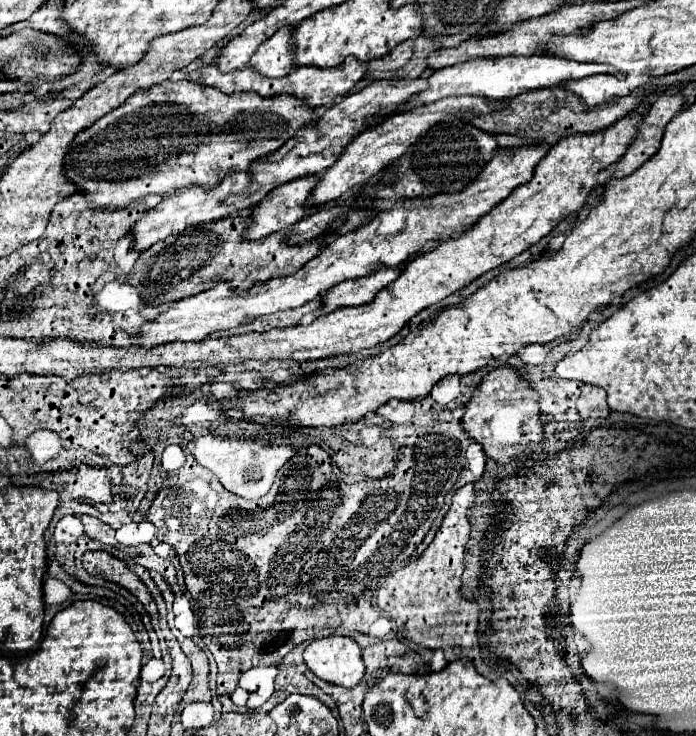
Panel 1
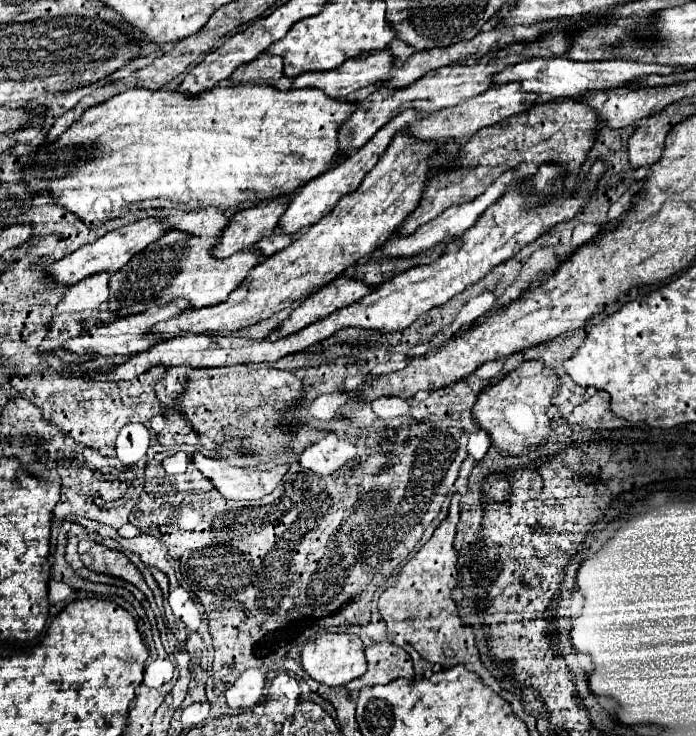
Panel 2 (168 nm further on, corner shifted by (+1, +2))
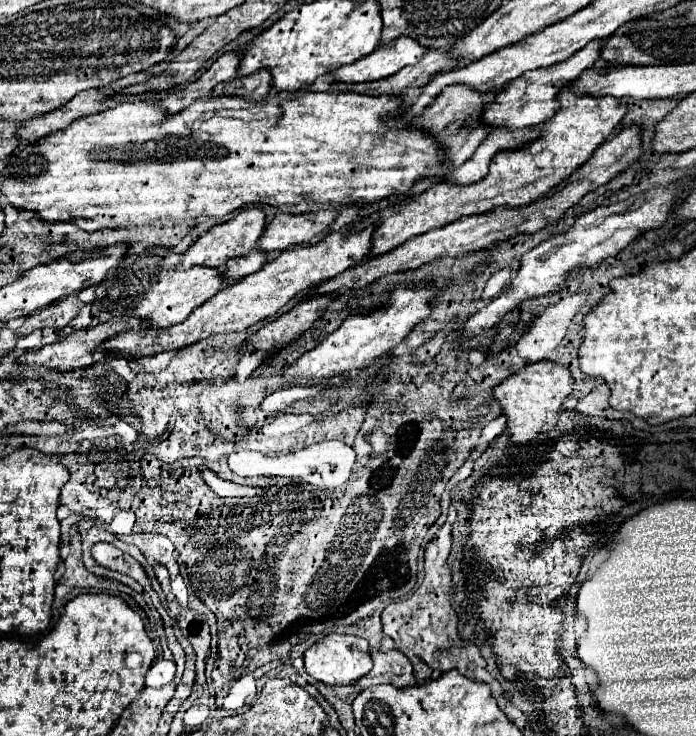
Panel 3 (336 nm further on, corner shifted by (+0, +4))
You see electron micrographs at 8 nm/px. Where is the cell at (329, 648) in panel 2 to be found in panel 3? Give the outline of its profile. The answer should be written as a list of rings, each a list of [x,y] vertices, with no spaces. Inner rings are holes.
[[[326,635],[322,641],[314,643],[304,653],[304,669],[310,677],[326,683],[326,685],[350,685],[356,683],[360,677],[364,677],[372,669],[370,659],[370,645],[366,639],[354,637],[354,635]]]

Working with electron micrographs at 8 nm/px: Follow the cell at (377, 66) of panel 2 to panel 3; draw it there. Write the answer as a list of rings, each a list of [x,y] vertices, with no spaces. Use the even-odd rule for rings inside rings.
[[[402,35],[394,39],[394,43],[382,45],[364,59],[358,59],[352,65],[340,67],[336,73],[336,81],[344,83],[364,83],[364,81],[378,81],[398,73],[406,65],[414,65],[422,59],[428,47],[414,43],[414,39]]]

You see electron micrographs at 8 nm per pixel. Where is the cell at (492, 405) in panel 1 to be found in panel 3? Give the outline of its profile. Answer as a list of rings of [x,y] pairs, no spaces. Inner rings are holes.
[[[538,361],[524,365],[518,373],[504,379],[496,389],[494,397],[500,403],[504,415],[508,417],[508,431],[512,443],[526,443],[536,439],[540,433],[546,433],[558,423],[558,413],[562,401],[572,393],[574,379],[570,377],[568,367],[552,363],[552,361]]]

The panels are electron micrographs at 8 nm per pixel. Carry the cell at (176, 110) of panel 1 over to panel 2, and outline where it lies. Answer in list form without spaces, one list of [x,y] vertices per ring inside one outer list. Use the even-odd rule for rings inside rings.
[[[245,83],[245,85],[235,85],[235,87],[213,87],[205,93],[199,93],[199,97],[183,97],[183,93],[179,93],[179,91],[163,91],[163,89],[151,91],[147,87],[133,87],[133,89],[127,89],[119,95],[115,95],[113,99],[109,99],[101,105],[87,109],[83,113],[83,117],[79,121],[75,121],[63,135],[59,135],[51,143],[47,143],[45,149],[41,147],[35,155],[31,153],[31,157],[25,161],[25,167],[23,167],[25,169],[23,179],[27,181],[29,191],[49,189],[53,193],[53,197],[57,199],[55,203],[63,205],[65,209],[69,209],[71,213],[81,217],[81,221],[85,221],[85,225],[89,225],[91,229],[95,229],[97,223],[105,223],[109,219],[115,219],[115,217],[121,217],[121,215],[127,215],[127,213],[133,213],[133,211],[145,209],[145,207],[173,207],[173,209],[181,209],[181,211],[195,211],[195,209],[205,209],[205,207],[233,209],[235,205],[239,205],[243,201],[275,199],[281,195],[291,195],[299,185],[305,185],[307,181],[311,181],[319,173],[325,173],[333,165],[333,161],[337,159],[337,153],[339,153],[337,151],[337,129],[349,117],[349,113],[353,113],[353,103],[335,101],[335,99],[327,97],[325,93],[321,93],[319,89],[279,91],[273,85]]]

